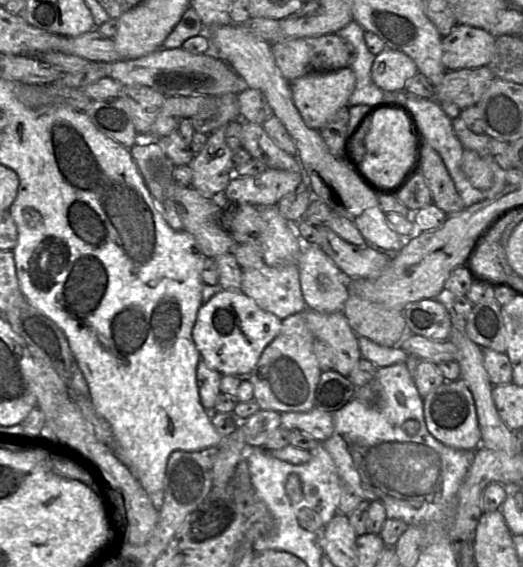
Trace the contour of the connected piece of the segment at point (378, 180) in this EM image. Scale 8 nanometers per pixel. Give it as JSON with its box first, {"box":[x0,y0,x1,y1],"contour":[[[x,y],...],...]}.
{"box":[360,108,414,189],"contour":[[[383,108],[373,113],[368,122],[365,153],[360,167],[376,185],[387,189],[401,180],[412,163],[414,139],[410,122],[403,112],[390,108]]]}

